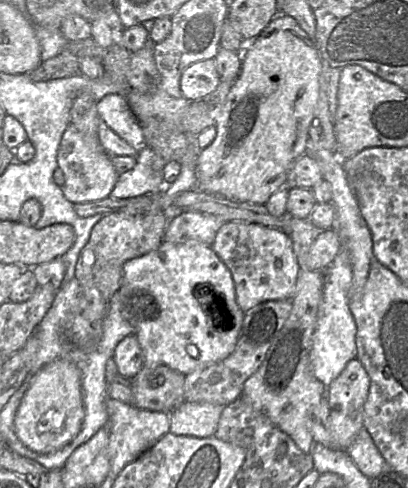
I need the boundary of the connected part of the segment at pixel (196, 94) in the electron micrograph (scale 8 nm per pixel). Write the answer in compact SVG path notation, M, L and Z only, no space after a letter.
M207 59L195 62L183 71L180 88L185 98L192 102L212 93L220 82L215 59Z

